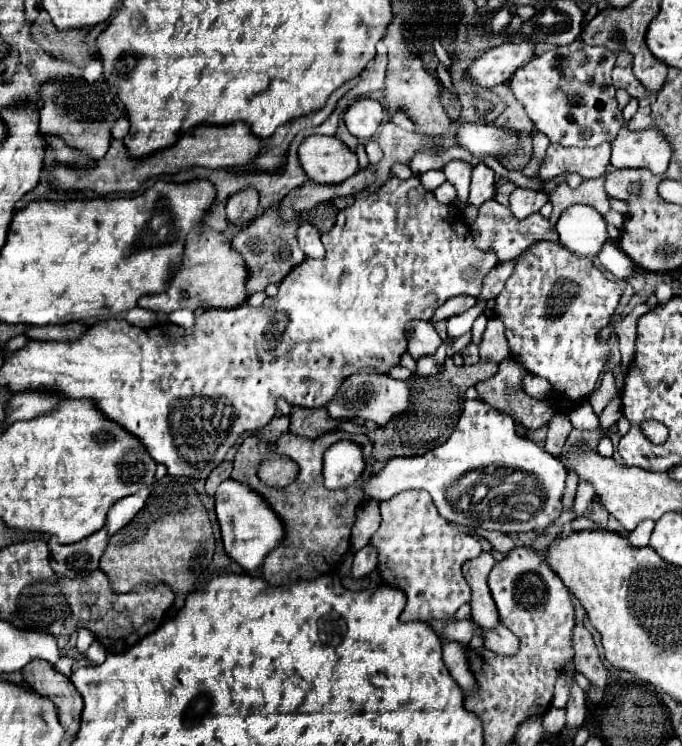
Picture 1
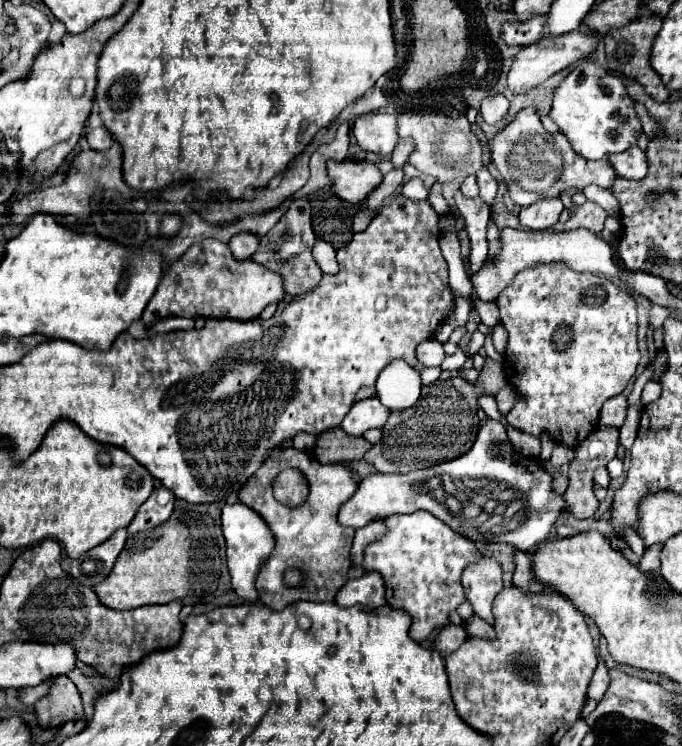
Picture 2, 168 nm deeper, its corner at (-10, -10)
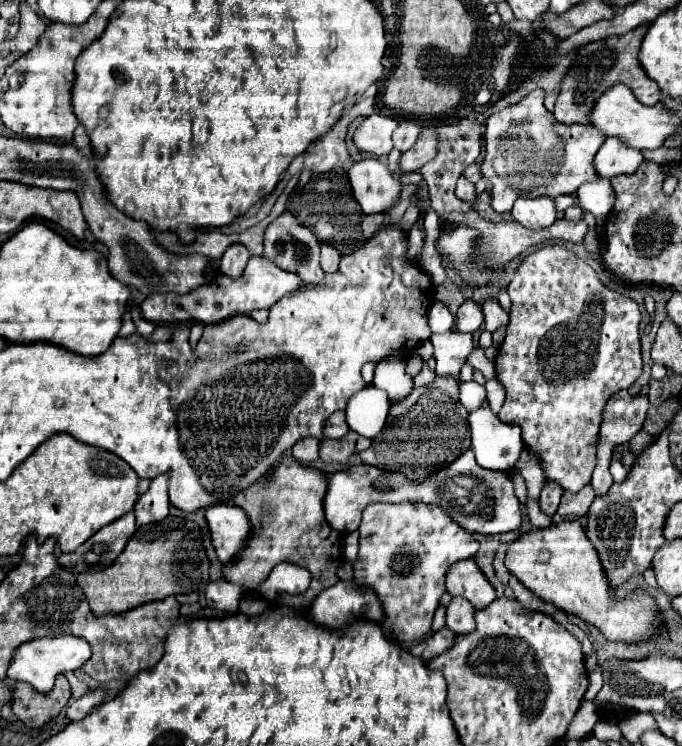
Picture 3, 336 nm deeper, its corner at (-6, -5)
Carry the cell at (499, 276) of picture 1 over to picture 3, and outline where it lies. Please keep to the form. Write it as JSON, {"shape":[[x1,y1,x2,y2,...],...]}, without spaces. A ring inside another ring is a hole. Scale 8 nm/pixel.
{"shape":[[447,331,432,333,430,341,435,346,435,360,437,360,437,374,451,374,459,382,459,368,473,350,473,334]]}

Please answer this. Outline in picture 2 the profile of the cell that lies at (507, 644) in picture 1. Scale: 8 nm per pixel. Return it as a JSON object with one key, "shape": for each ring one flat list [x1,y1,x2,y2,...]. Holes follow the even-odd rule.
{"shape":[[471,615,465,623,463,623,467,635,471,637,481,637,481,639,493,639,495,637,495,631,491,629,489,623,485,623,483,619,479,619,477,615]]}

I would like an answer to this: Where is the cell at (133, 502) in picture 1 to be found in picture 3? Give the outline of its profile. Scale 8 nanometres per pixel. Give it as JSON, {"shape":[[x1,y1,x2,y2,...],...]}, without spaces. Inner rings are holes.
{"shape":[[159,474,155,480,151,480,149,490,139,496,139,500,135,504,137,526,161,522,167,518,167,514,169,514,167,484,169,484,167,474]]}

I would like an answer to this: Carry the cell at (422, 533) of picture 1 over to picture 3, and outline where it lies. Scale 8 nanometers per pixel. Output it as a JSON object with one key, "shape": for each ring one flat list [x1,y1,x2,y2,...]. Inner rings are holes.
{"shape":[[371,504,363,512,363,520,359,526,359,556,353,564,355,580,375,590,379,596,385,622,383,628,389,636,397,636,401,642,421,640,429,634,433,614,439,606,441,596,445,594,445,574,453,562,473,558,479,550,479,542,471,532,463,530,457,522,449,518,439,506,433,504]]}

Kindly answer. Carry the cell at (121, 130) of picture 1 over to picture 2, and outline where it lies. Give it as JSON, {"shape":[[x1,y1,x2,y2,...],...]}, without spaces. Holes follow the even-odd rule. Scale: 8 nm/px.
{"shape":[[95,127,95,129,87,131,87,141,89,141,89,147,95,151,105,151,113,145,113,137,109,135,109,131,105,127]]}

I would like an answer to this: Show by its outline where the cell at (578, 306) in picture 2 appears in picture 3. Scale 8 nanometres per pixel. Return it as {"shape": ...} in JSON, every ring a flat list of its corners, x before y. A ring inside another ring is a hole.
{"shape":[[545,246,537,252,531,252,529,256,525,256,519,264,519,268,515,270,515,276,511,280,511,284,507,286,507,292,511,296,511,310,509,310,509,326,505,332,505,340,499,346,499,354,495,358,495,370,497,370,497,380,503,384,503,388,507,390,507,400,501,408,501,412,497,414,501,422,511,422,517,424,523,430,523,440,525,444,535,450,541,460,543,460,543,470,547,480,555,480,557,484,561,484,563,490,575,492,581,490,585,484,589,484,591,480,591,472,595,468,595,442,599,436,599,426,601,426,601,414,603,414,603,406,607,402,607,398,611,394,615,394,617,390,627,390,639,376,641,376,641,342,639,342,639,320,641,320,641,312,635,300,607,288,597,272,585,264,581,258,577,258,571,250,561,248,561,246]]}

